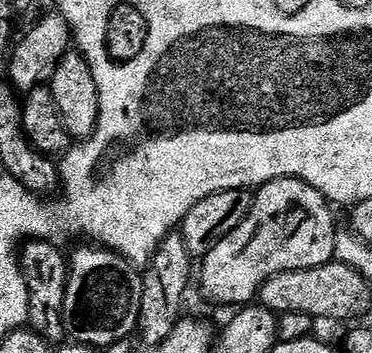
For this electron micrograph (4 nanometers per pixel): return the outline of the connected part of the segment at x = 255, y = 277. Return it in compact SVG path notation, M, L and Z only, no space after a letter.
M288 178L286 180L271 180L262 185L254 193L255 201L247 212L247 217L239 225L215 241L213 250L209 250L202 257L203 269L198 269L197 284L207 300L215 304L235 304L247 306L258 297L263 284L270 276L282 272L296 272L306 268L316 268L322 264L329 264L335 260L335 216L332 205L313 186L303 180Z

